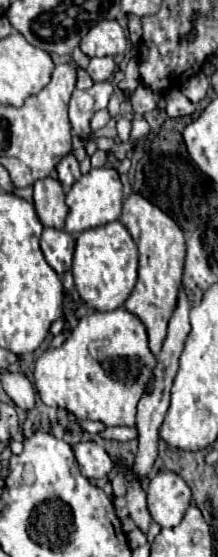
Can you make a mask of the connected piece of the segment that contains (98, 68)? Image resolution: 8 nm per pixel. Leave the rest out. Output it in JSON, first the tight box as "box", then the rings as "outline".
{"box":[87,56,115,82],"outline":[[[105,56],[105,58],[93,58],[87,66],[87,74],[95,80],[95,82],[103,82],[103,80],[109,80],[113,74],[115,74],[115,60]]]}

